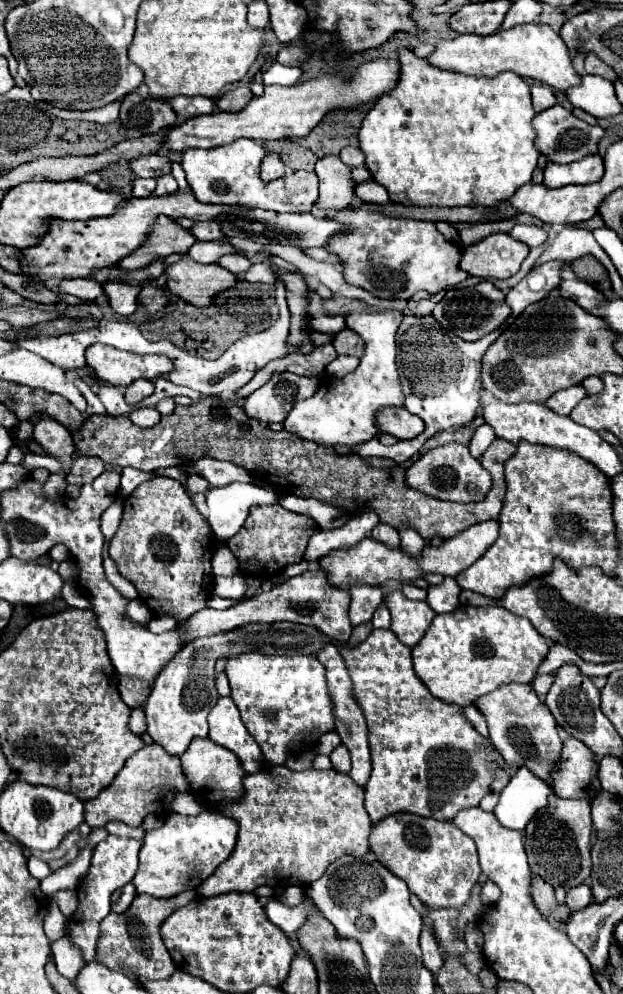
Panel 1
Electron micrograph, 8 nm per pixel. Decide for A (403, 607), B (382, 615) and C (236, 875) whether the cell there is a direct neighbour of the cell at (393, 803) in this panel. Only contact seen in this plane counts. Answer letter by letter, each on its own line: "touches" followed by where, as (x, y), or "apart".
A: touches (399, 638)
B: touches (382, 627)
C: touches (365, 807)

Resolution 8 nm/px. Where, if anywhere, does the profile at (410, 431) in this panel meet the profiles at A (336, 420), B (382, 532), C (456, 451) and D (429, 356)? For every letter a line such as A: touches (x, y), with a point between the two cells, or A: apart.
A: touches (381, 411)
B: apart
C: apart
D: touches (419, 418)

